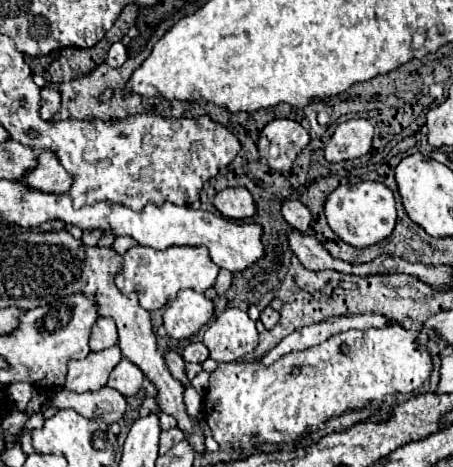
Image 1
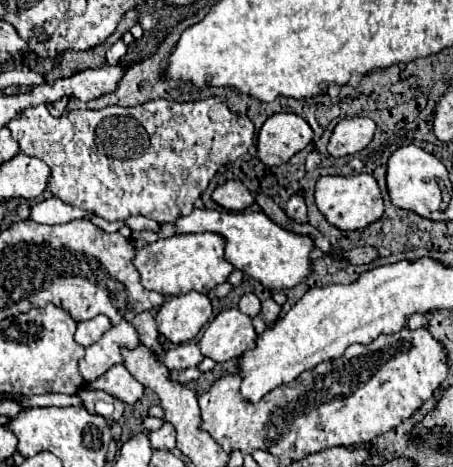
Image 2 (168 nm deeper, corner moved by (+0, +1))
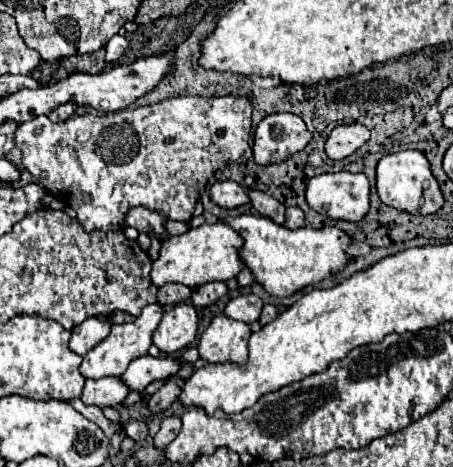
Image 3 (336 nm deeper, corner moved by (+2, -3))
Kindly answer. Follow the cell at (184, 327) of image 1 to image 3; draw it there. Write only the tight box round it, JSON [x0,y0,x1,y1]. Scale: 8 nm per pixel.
[154,306,200,354]

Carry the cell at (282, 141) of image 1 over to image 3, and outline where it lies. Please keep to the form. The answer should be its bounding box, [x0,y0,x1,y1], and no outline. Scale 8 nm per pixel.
[254,114,312,166]

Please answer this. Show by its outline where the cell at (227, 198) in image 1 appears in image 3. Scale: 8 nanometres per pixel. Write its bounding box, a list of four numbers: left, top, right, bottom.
[210,180,250,208]

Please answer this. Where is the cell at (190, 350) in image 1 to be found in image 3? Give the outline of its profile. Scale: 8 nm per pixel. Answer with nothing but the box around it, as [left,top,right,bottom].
[122,346,198,390]

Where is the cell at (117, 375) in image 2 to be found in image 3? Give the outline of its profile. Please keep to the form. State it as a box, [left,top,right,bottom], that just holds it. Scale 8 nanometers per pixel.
[82,376,130,408]

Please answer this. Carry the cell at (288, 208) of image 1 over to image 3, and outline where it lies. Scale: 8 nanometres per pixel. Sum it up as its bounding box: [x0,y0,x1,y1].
[284,208,304,230]

